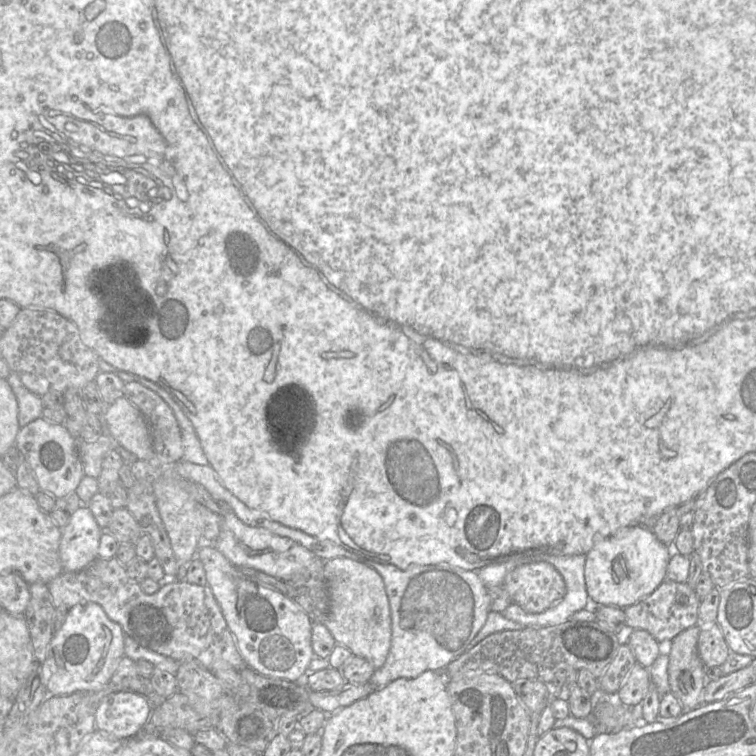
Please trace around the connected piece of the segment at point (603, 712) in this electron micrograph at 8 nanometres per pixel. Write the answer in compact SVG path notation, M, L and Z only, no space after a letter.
M600 701L594 705L591 716L598 733L616 734L624 728L646 725L641 711L641 703L633 707Z

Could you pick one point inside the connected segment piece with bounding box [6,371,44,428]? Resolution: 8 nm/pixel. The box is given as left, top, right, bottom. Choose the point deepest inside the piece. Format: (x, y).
(30, 406)

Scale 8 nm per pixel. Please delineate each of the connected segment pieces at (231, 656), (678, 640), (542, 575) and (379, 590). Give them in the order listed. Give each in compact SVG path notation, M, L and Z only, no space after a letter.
M98 557L80 571L63 571L47 586L55 608L98 603L140 645L177 662L196 661L212 673L248 667L209 585L168 578L156 593L146 594L139 583L129 578L126 567L116 557Z
M698 625L679 633L671 643L668 664L670 691L685 710L702 704L706 684L705 666L698 655Z
M530 562L510 571L503 582L511 602L527 613L542 613L566 594L566 584L557 569L547 562Z
M345 557L325 561L323 573L330 599L330 609L324 625L337 644L347 647L354 656L366 659L375 670L381 668L390 650L392 632L390 605L382 577L373 568Z

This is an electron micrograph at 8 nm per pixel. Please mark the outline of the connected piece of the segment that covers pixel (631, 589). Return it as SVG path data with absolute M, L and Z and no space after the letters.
M636 524L594 544L586 554L585 583L593 606L626 608L649 596L666 580L673 544L660 542L651 529Z

